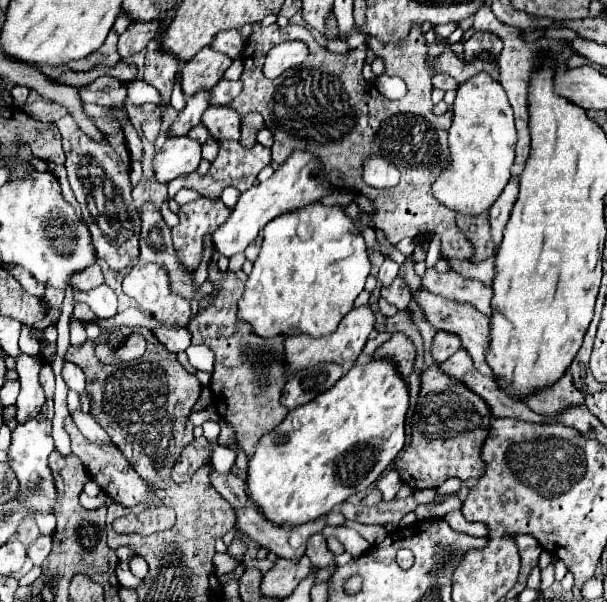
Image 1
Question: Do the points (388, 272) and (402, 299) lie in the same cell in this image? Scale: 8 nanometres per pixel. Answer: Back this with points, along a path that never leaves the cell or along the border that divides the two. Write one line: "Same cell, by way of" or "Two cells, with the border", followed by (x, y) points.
Two cells, with the border (382, 288), (389, 288), (392, 285), (392, 282), (399, 276)

